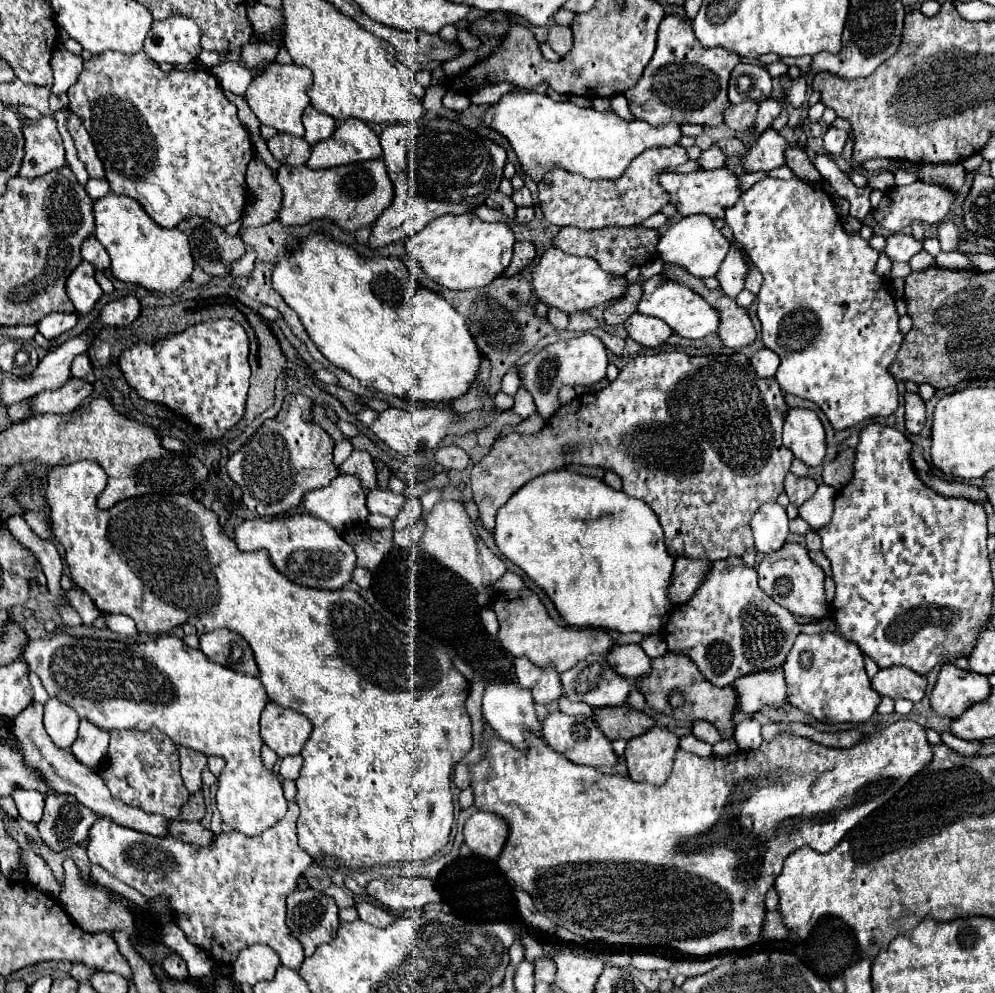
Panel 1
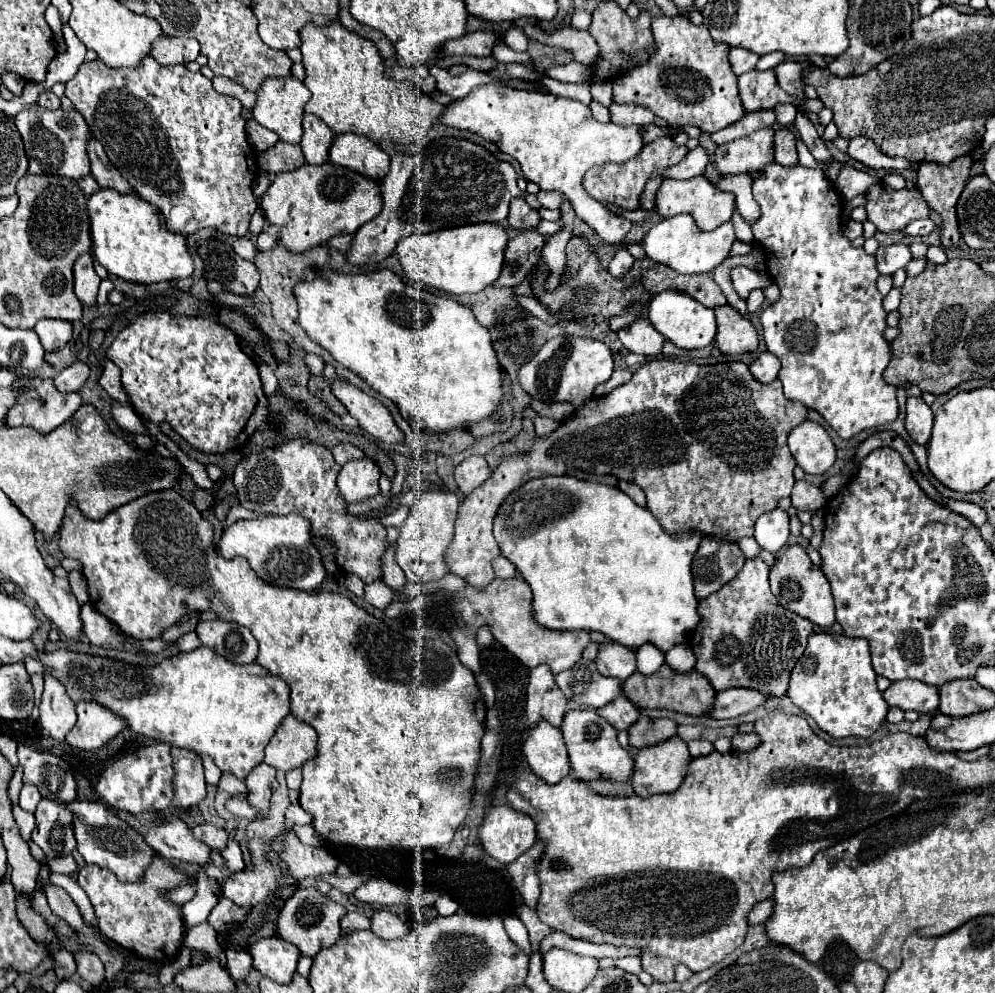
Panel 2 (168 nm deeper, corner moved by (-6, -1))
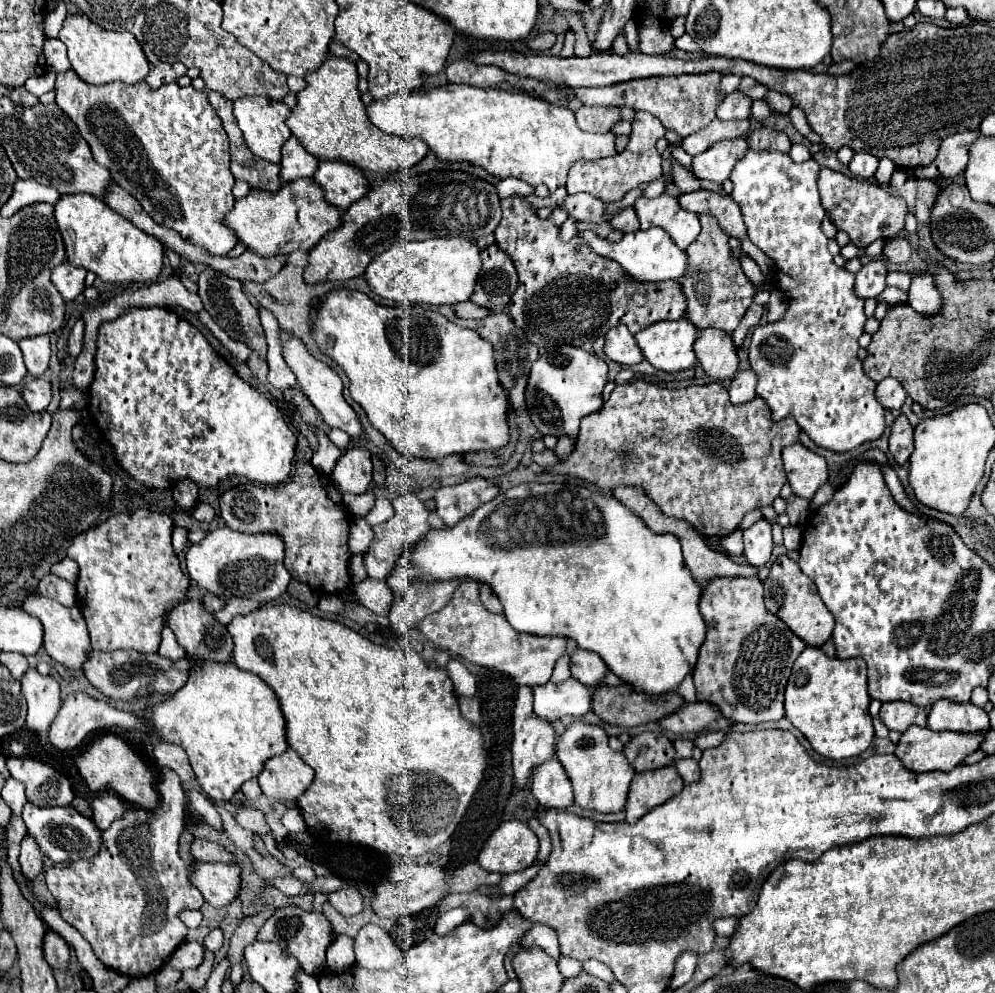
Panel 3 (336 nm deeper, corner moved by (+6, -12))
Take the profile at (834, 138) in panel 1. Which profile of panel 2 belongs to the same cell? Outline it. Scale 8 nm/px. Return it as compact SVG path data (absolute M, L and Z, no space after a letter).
M862 136L850 138L848 156L854 158L856 162L860 162L860 164L866 164L868 168L906 170L906 168L910 168L910 164L912 164L912 162L904 160L904 158L890 158L890 156L884 156L884 154L874 146L874 142L870 142L868 138L862 138Z

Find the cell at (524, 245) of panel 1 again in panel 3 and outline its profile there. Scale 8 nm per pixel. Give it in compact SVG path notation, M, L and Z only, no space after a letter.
M490 245L480 251L482 273L478 275L472 303L490 309L490 313L502 313L518 285L514 263L498 245Z

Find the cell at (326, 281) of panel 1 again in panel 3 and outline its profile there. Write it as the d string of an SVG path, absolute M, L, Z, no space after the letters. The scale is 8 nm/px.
M336 289L316 309L312 333L322 353L346 371L350 379L350 395L366 411L370 425L400 453L442 461L454 453L496 451L508 445L508 393L498 381L492 345L476 331L450 323L440 313L426 311L420 305L392 309L374 303L364 293Z

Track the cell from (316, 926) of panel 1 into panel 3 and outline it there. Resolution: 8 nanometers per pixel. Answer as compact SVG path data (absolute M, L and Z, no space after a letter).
M284 907L278 909L270 919L266 919L266 923L262 925L262 929L256 933L256 941L264 941L264 943L278 943L282 949L286 949L288 953L292 953L302 969L310 975L318 975L322 973L322 969L326 969L326 949L330 945L330 921L316 911L302 911L300 907Z

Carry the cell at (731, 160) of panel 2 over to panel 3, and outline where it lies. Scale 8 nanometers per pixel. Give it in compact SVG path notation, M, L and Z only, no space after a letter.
M744 137L738 139L726 139L714 143L704 153L696 155L692 159L692 169L698 179L722 183L730 177L730 171L734 169L736 161L742 157L742 153L748 149L748 143Z

